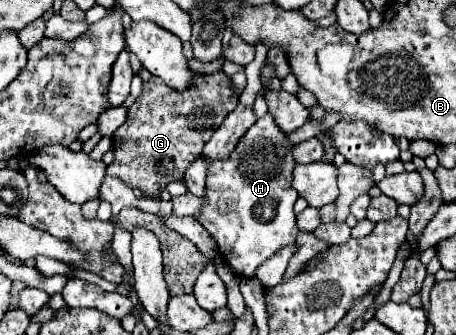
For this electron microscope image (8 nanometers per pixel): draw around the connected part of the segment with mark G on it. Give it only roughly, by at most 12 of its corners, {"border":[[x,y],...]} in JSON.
{"border":[[223,72],[151,76],[107,174],[157,196],[237,106]]}

